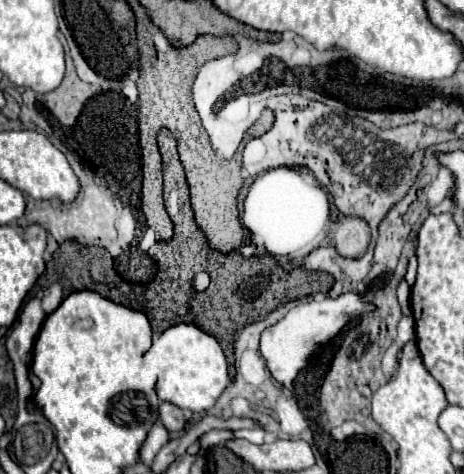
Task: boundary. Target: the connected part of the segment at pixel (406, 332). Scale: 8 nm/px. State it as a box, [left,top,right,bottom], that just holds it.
[398,316,416,342]

